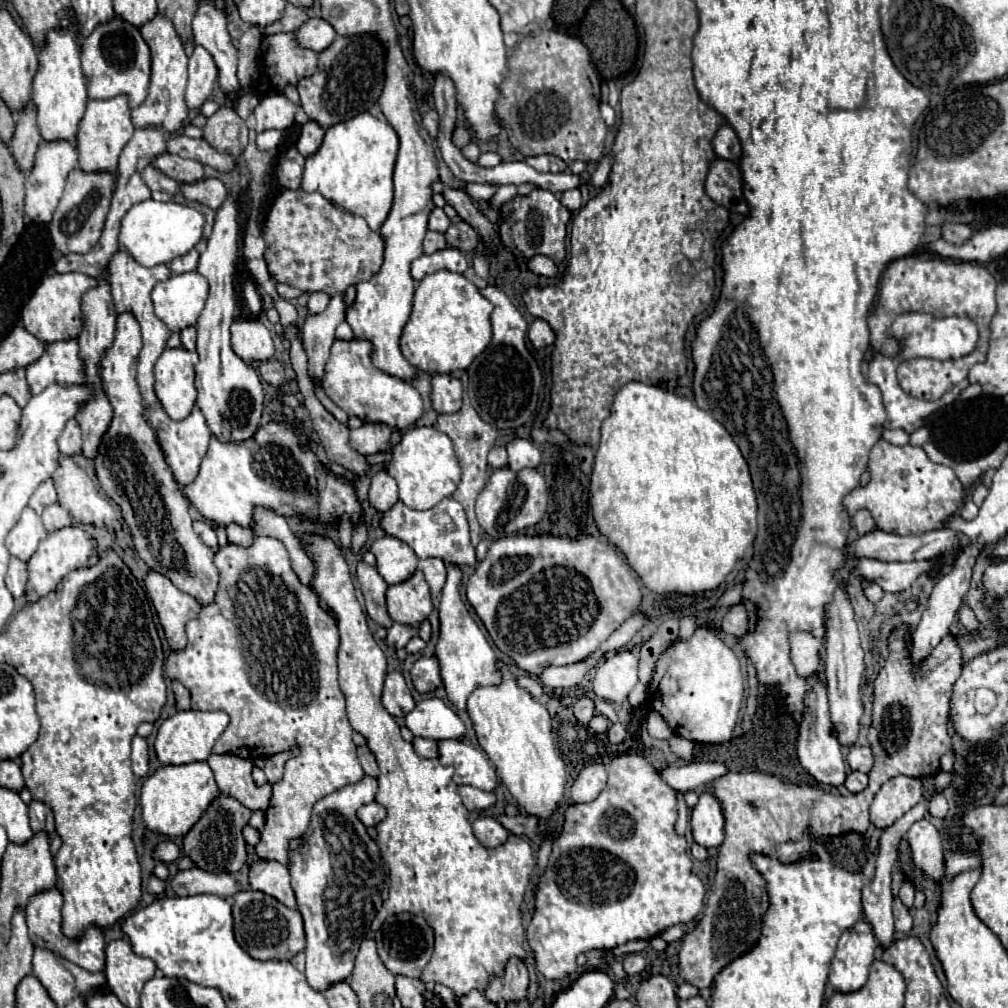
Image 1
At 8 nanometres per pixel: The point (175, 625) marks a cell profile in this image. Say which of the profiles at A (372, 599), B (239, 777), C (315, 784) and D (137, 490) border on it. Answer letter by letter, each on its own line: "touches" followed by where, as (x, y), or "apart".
A: apart
B: apart
C: touches (185, 631)
D: touches (175, 585)

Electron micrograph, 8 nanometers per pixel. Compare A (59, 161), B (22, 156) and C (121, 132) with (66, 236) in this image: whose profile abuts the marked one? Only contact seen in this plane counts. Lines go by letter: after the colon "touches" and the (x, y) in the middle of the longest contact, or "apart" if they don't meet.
A: touches (61, 194)
B: apart
C: touches (97, 171)

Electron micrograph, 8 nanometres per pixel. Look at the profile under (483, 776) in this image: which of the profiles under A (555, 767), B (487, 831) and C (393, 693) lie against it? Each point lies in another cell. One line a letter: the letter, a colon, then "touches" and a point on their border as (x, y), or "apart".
A: touches (492, 764)
B: apart
C: apart

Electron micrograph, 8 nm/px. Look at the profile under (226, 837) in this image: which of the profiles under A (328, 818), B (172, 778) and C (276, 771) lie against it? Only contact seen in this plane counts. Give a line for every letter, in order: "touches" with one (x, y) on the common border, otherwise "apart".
A: apart
B: touches (202, 813)
C: apart

